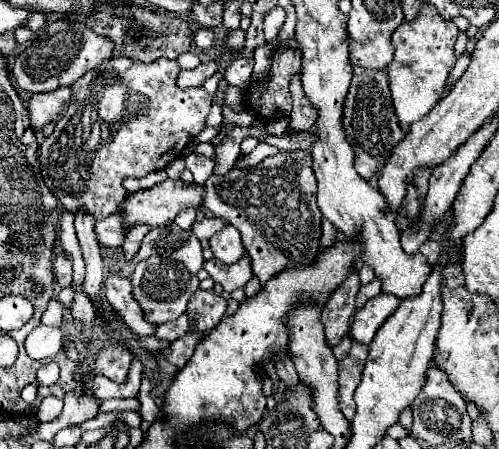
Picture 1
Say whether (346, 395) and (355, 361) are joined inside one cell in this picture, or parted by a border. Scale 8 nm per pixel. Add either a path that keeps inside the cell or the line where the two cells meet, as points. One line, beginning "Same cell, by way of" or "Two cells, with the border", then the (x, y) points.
Same cell, by way of (351, 378)

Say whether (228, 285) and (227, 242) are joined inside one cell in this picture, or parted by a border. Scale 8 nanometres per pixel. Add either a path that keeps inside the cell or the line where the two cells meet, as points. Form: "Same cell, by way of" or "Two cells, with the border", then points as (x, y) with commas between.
Two cells, with the border (214, 257), (216, 258), (216, 260), (219, 260), (224, 264), (235, 264), (245, 253)

